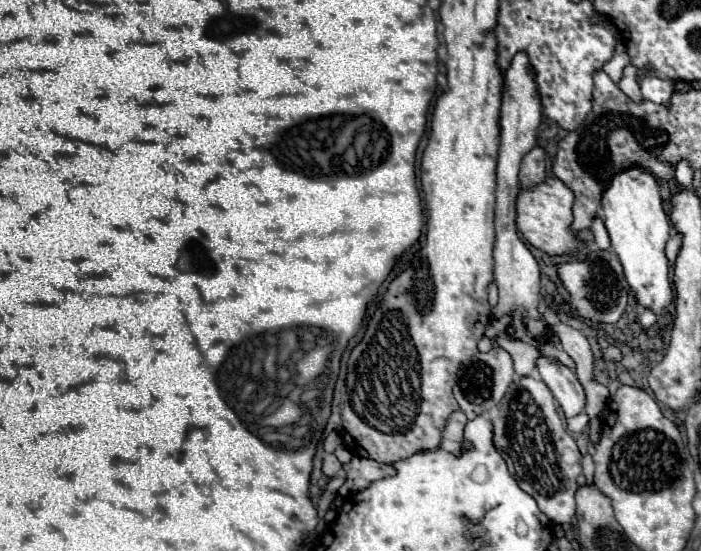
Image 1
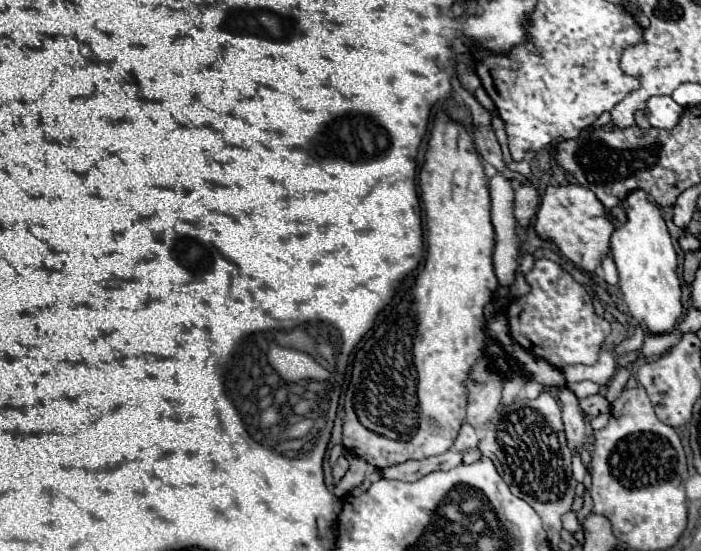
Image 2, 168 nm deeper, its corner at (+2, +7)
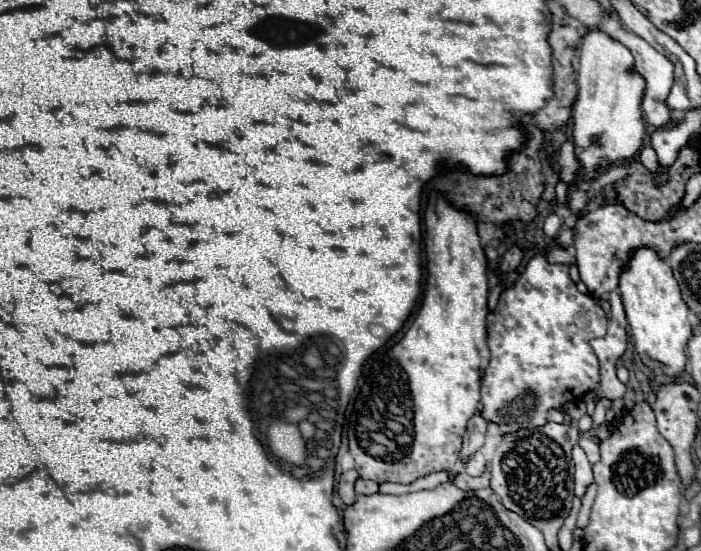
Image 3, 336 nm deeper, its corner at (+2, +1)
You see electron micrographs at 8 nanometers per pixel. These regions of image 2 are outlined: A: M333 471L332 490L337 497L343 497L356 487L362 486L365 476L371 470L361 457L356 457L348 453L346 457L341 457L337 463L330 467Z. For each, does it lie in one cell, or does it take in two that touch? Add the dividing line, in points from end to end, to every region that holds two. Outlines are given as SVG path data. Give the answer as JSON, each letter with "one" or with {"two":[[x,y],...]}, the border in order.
{"A":{"two":[[346,457],[348,468],[342,477],[333,483]]}}

